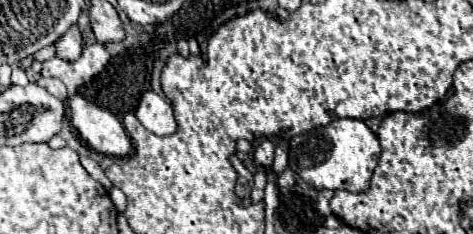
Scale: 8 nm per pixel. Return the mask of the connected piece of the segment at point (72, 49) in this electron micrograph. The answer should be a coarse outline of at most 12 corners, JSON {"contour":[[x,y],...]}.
{"contour":[[72,25],[58,41],[58,57],[76,61],[82,35]]}

